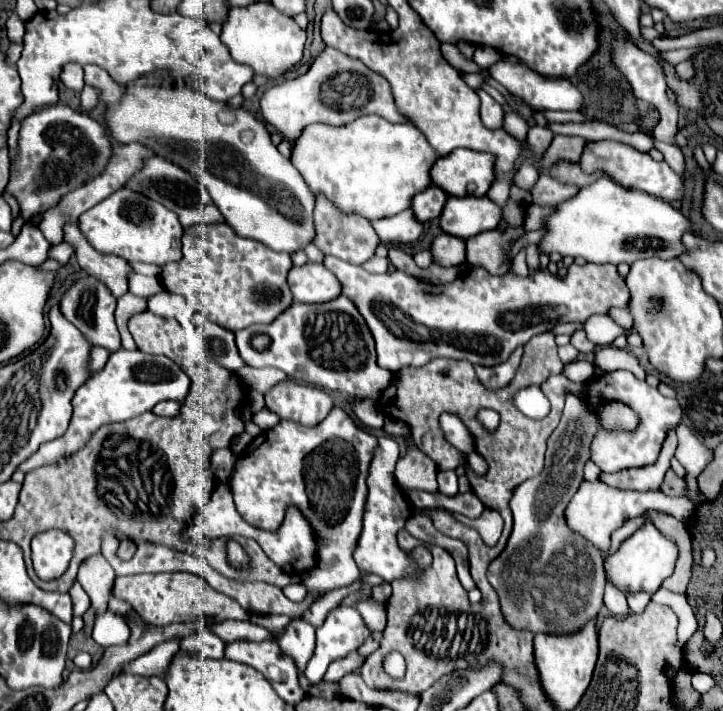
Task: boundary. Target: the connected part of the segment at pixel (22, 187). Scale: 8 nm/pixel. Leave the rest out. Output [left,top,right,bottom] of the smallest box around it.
[7,103,111,225]

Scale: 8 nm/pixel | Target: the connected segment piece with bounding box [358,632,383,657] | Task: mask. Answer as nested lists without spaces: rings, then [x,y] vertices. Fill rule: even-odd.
[[[373,632],[358,649],[358,653],[363,657],[368,657],[373,651],[378,649],[382,636],[382,632]]]

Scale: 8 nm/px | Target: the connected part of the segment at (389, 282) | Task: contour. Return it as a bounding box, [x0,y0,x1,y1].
[323,255,629,371]

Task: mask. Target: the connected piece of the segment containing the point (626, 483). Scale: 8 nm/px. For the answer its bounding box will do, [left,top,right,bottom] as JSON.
[601,433,677,491]

